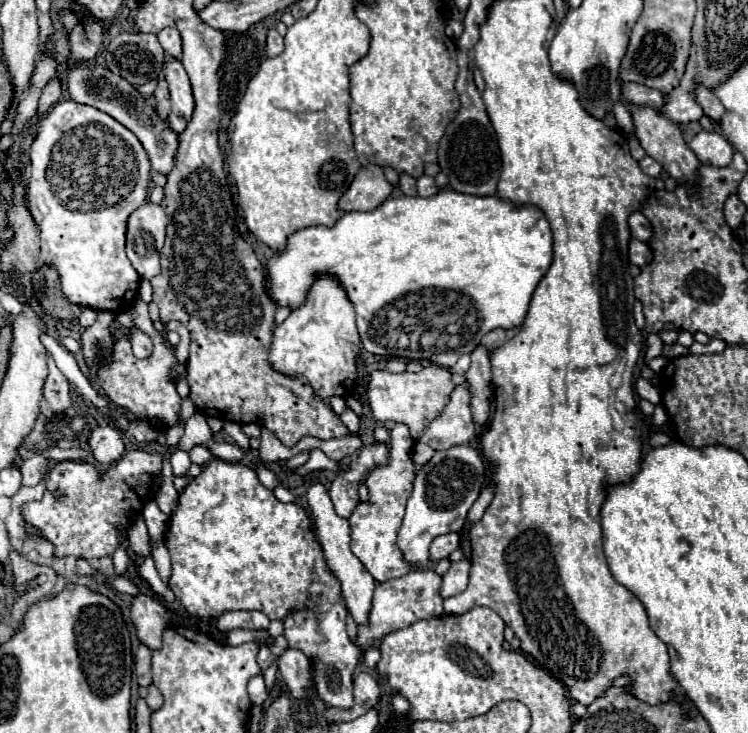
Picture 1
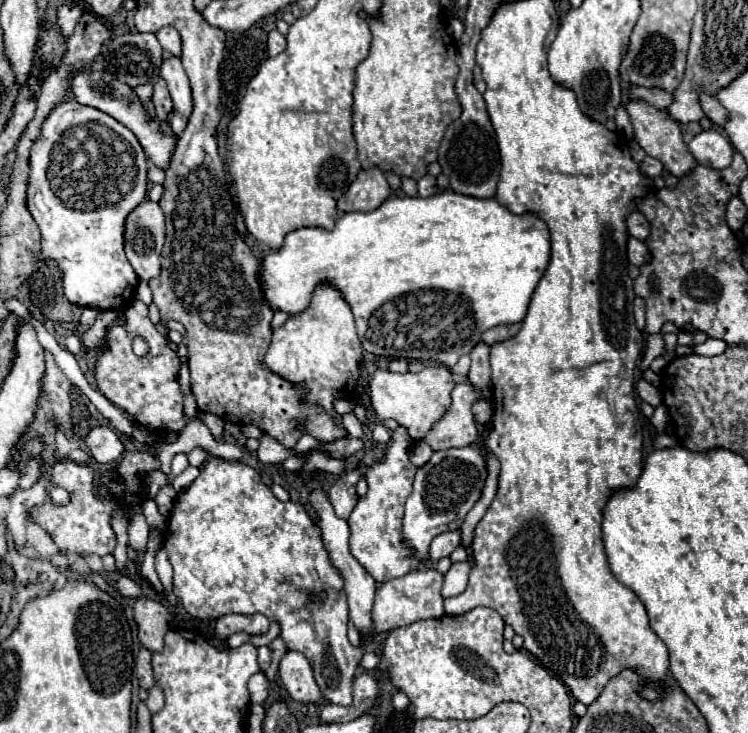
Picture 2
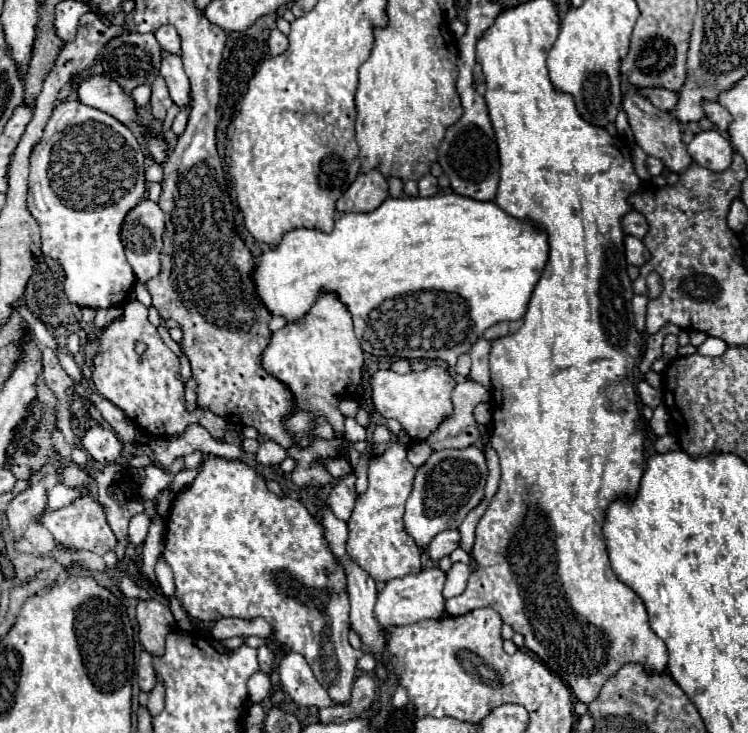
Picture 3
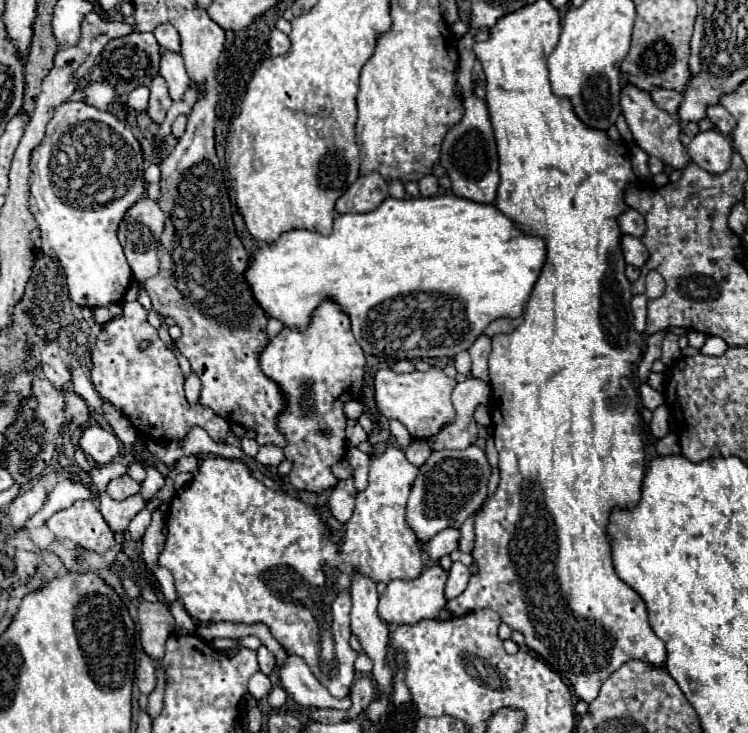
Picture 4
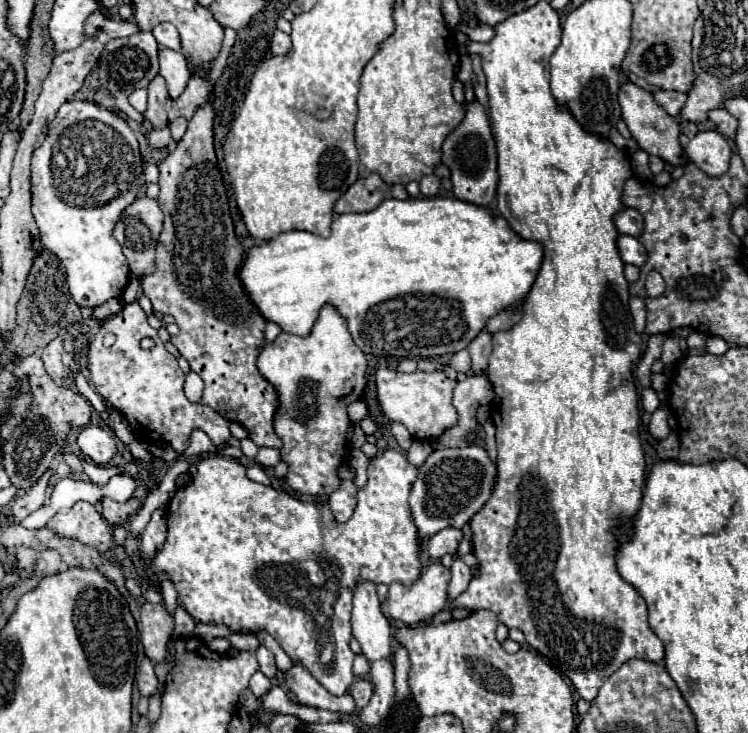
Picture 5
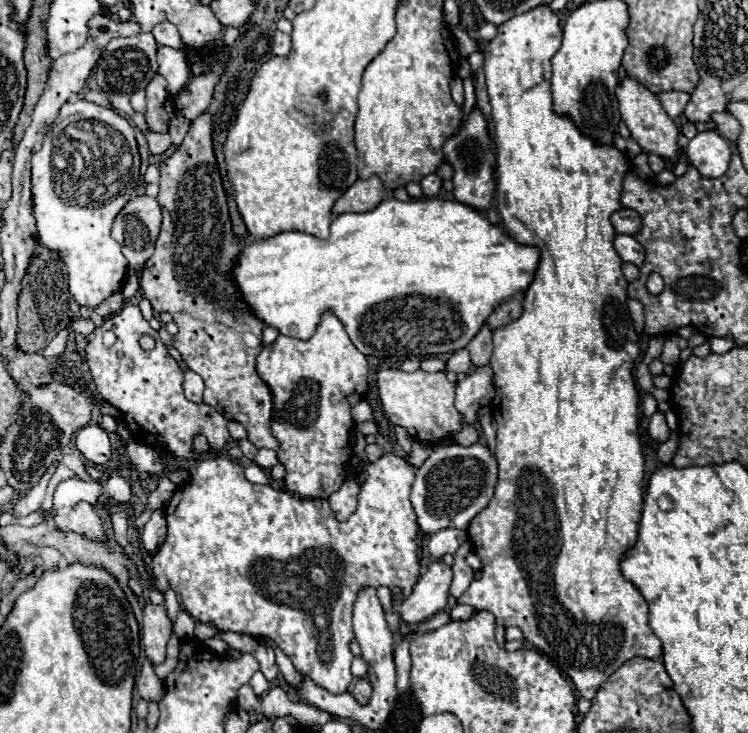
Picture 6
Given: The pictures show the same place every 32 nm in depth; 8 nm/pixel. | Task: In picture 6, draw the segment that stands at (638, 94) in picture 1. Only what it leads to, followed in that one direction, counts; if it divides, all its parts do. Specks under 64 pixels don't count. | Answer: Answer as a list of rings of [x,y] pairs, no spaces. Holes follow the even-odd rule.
[[[664,92],[664,94],[658,94],[658,100],[662,102],[668,116],[672,120],[676,120],[684,112],[684,108],[688,104],[688,94],[686,92]]]

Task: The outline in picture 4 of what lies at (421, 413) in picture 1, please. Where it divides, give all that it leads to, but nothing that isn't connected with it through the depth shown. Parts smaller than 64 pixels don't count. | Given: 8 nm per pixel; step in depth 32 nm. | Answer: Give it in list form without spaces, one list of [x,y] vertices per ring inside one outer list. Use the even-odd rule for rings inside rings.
[[[440,366],[428,372],[414,370],[410,374],[398,374],[390,368],[382,368],[374,376],[374,396],[380,414],[402,422],[414,440],[428,440],[436,432],[440,432],[440,428],[452,424],[452,420],[456,418],[454,406],[450,402],[454,386],[456,380],[448,378]]]

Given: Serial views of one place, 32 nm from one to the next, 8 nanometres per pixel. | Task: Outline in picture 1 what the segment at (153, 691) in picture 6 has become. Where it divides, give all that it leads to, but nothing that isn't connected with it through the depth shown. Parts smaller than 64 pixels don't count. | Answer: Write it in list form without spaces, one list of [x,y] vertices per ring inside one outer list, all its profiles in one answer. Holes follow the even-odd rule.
[[[140,644],[138,654],[136,654],[136,676],[138,676],[138,684],[144,688],[148,688],[152,684],[150,658],[152,658],[152,650],[148,650],[144,644]]]

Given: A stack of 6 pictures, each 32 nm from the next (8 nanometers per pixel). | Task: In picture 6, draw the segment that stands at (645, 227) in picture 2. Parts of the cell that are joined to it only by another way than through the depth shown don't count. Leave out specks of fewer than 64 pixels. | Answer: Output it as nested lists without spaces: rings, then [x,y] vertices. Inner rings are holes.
[[[630,208],[616,210],[610,220],[616,234],[636,234],[640,230],[640,214]]]

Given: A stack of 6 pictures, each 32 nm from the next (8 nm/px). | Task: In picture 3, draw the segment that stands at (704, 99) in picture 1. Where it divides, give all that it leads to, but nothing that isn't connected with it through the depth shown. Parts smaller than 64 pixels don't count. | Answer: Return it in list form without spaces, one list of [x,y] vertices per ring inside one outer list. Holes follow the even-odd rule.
[[[704,102],[704,112],[718,126],[720,132],[728,132],[728,128],[732,124],[732,116],[726,108],[722,108],[718,102]]]

